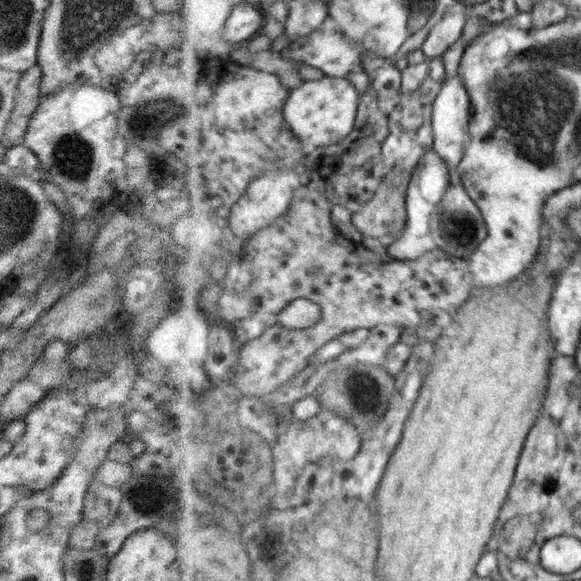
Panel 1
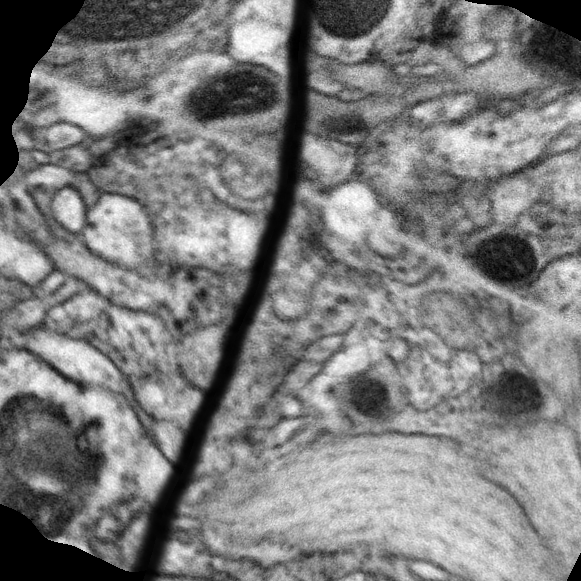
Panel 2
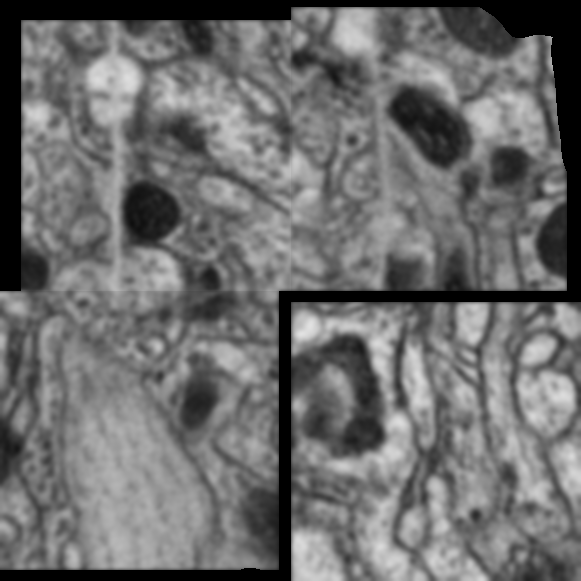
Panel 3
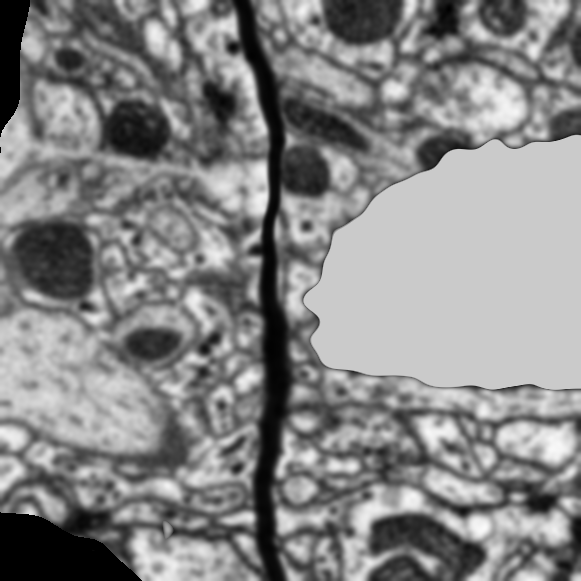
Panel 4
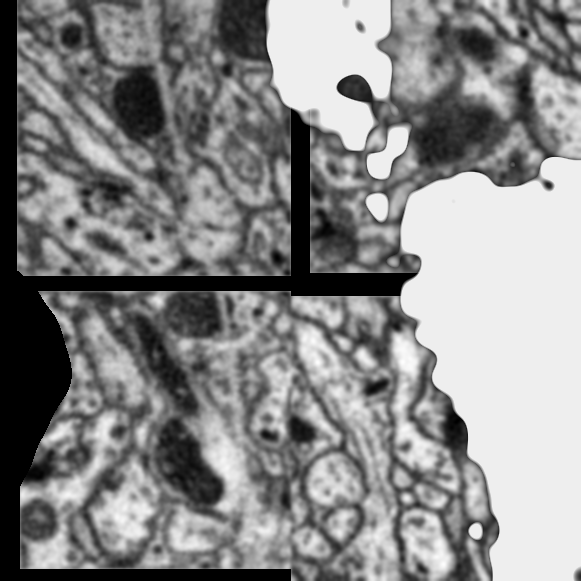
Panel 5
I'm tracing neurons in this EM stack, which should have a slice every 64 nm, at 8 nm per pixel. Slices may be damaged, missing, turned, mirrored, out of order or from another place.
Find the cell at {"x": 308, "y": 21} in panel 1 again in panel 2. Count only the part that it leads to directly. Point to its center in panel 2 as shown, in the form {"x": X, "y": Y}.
{"x": 44, "y": 181}

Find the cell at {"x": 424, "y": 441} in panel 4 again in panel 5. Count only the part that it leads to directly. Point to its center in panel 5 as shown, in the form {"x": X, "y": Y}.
{"x": 431, "y": 461}

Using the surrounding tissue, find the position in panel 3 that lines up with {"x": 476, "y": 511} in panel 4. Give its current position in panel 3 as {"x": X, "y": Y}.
{"x": 393, "y": 349}

